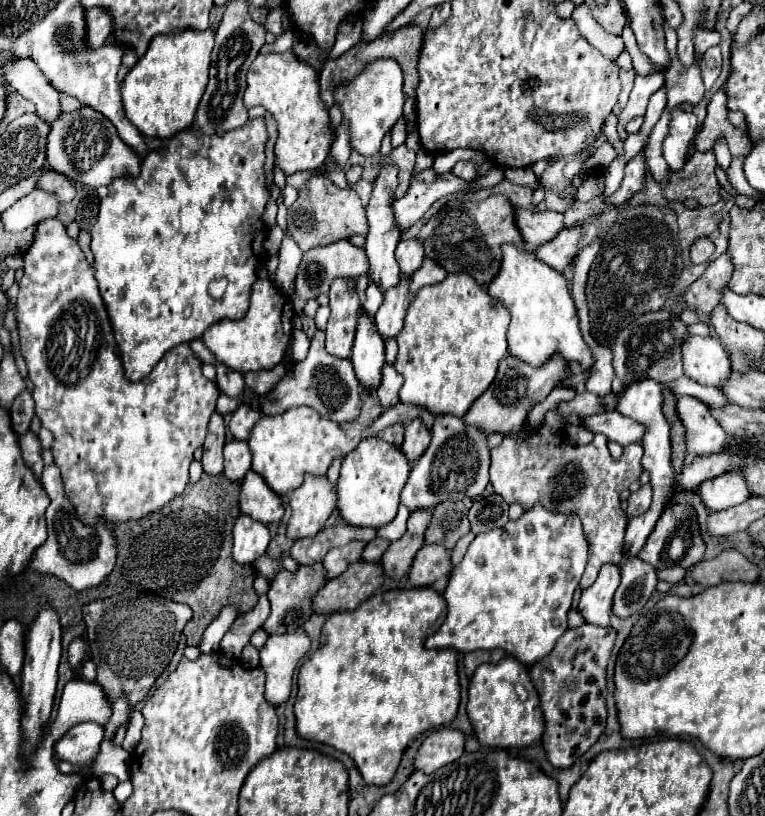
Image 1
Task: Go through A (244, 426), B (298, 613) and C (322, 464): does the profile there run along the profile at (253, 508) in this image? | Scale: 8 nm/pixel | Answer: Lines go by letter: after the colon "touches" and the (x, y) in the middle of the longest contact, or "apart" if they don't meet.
A: apart
B: apart
C: touches (266, 482)

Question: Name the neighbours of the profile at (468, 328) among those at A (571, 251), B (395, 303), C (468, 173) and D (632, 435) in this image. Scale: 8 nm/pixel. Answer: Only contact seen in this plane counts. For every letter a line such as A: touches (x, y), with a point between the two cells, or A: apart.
A: apart
B: touches (405, 317)
C: apart
D: apart

